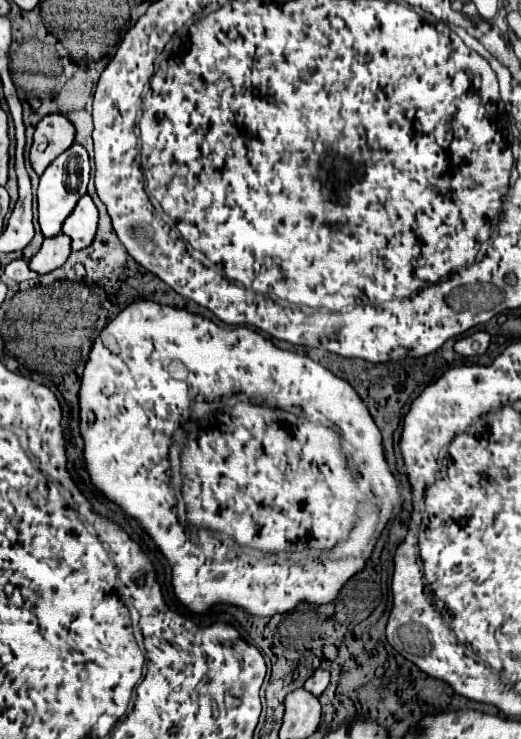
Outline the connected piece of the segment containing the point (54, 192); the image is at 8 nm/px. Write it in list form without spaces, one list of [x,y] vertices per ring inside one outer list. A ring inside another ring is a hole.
[[[74,143],[70,149],[66,149],[60,157],[56,157],[48,165],[44,175],[40,177],[40,187],[38,187],[38,223],[44,237],[52,237],[62,231],[64,219],[74,211],[78,199],[86,193],[88,177],[90,177],[88,153],[78,143]]]

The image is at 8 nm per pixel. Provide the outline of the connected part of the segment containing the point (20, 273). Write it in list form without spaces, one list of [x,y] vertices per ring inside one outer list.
[[[14,259],[10,261],[6,267],[4,267],[4,273],[6,277],[10,277],[12,281],[20,283],[20,281],[36,281],[40,275],[34,273],[30,267],[28,267],[28,261],[26,259]]]

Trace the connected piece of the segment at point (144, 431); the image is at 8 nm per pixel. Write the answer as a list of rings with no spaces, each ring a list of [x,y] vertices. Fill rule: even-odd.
[[[134,301],[108,321],[94,339],[82,373],[78,399],[80,437],[84,441],[82,463],[92,485],[108,501],[116,503],[122,513],[136,519],[142,531],[154,541],[172,567],[174,595],[194,615],[208,615],[212,607],[220,603],[242,607],[246,613],[258,617],[284,615],[304,603],[334,603],[344,583],[366,567],[385,525],[401,511],[399,484],[392,489],[392,481],[398,480],[388,467],[382,433],[356,389],[308,355],[278,349],[248,327],[218,327],[206,317],[186,309],[154,301]],[[172,361],[180,361],[186,375],[174,375]],[[236,393],[242,393],[244,399],[234,403],[228,411],[230,423],[218,433],[210,427],[190,429],[182,449],[180,473],[184,477],[182,499],[186,503],[186,525],[198,529],[188,537],[186,529],[180,529],[174,509],[176,499],[168,491],[168,447],[172,443],[172,431],[178,427],[180,419],[190,417],[188,405],[192,395],[218,403],[220,397]],[[206,529],[226,533],[230,543],[222,543]],[[298,541],[316,549],[318,557],[332,553],[338,541],[344,541],[344,545],[336,549],[336,557],[308,561],[306,567],[294,567],[290,559],[278,557],[278,553],[292,549]]]

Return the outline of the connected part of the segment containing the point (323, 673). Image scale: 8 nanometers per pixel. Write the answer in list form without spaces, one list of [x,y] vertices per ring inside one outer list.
[[[316,669],[316,673],[304,683],[304,689],[318,699],[328,687],[328,683],[330,683],[330,673],[326,669]]]

